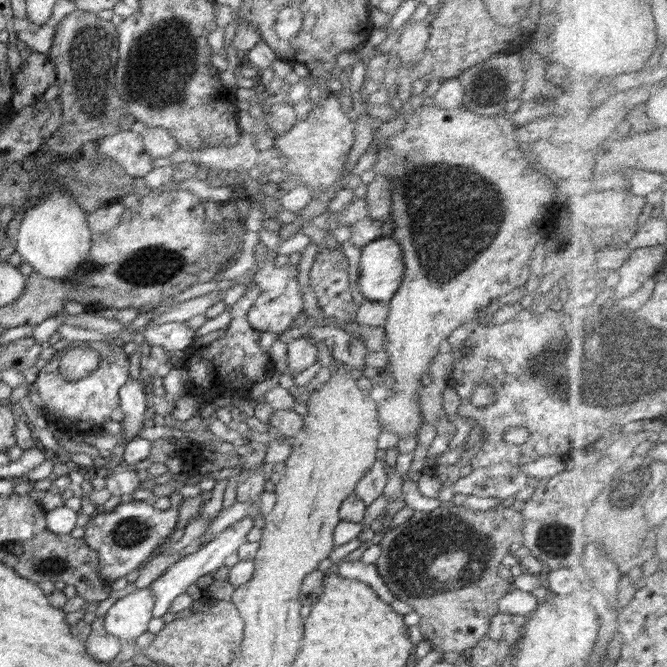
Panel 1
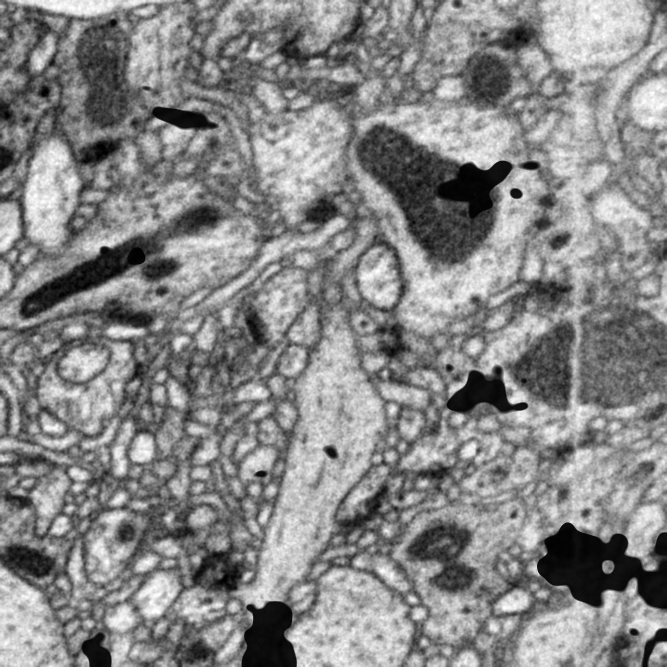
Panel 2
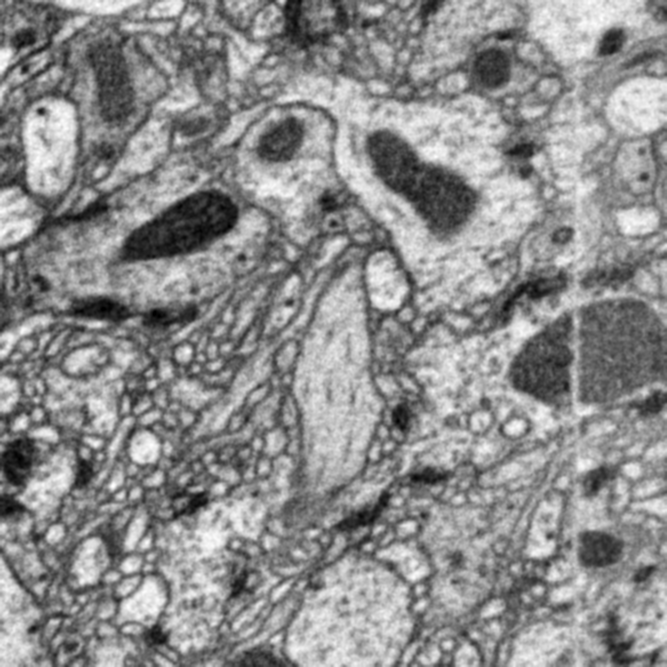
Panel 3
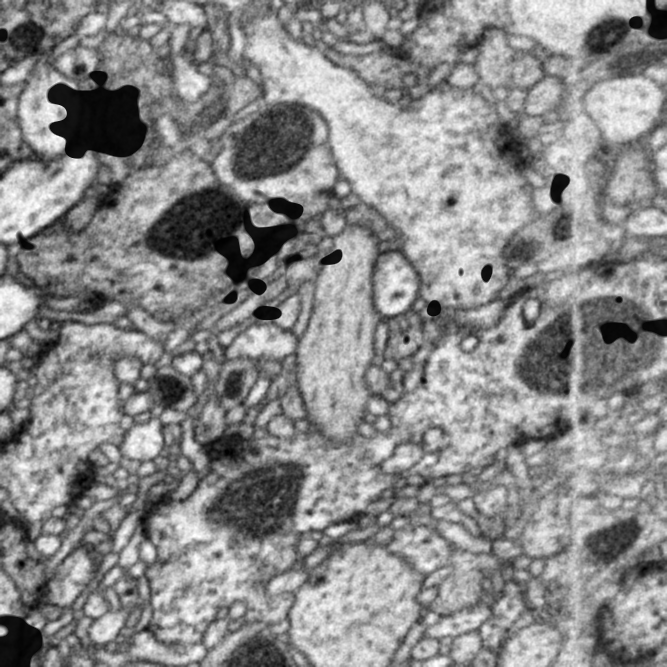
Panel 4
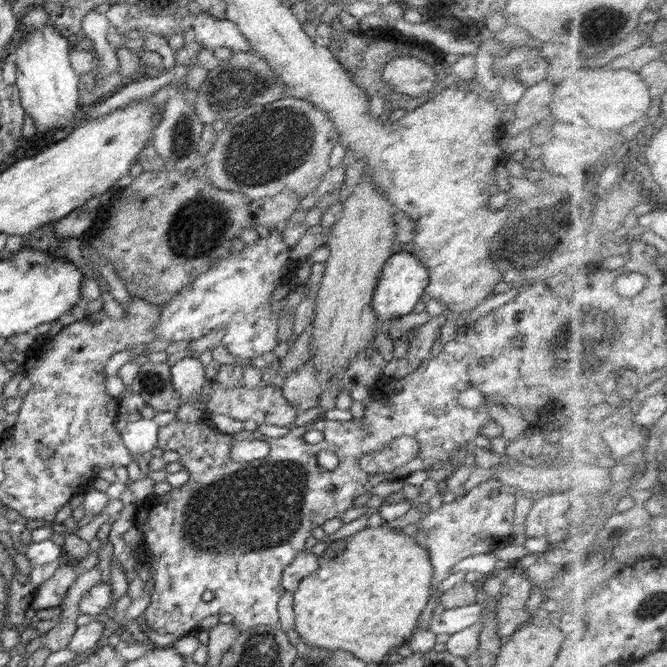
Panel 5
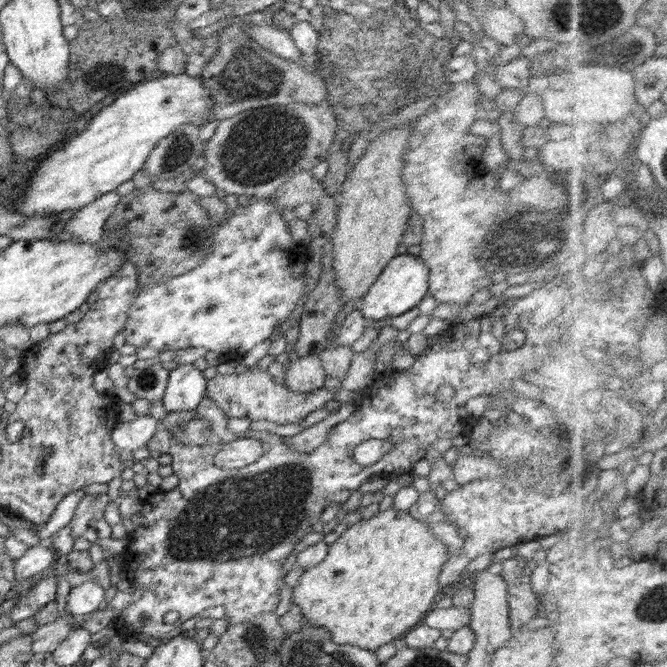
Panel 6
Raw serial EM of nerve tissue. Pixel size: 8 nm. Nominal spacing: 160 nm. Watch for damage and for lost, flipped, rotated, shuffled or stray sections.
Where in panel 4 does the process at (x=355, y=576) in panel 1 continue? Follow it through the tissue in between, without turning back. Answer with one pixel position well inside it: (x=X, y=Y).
(x=423, y=547)

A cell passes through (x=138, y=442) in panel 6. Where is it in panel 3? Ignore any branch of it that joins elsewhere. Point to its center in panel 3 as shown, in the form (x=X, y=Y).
(x=144, y=447)

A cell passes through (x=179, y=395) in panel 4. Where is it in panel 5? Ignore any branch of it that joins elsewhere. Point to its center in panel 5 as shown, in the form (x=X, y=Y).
(x=154, y=382)

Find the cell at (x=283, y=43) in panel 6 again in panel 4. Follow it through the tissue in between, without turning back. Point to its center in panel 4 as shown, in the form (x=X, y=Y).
(x=179, y=12)

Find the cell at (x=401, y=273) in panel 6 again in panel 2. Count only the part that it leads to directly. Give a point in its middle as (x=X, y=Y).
(x=378, y=274)

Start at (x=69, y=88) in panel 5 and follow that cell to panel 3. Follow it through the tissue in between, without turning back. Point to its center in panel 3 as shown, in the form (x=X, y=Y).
(x=50, y=128)

